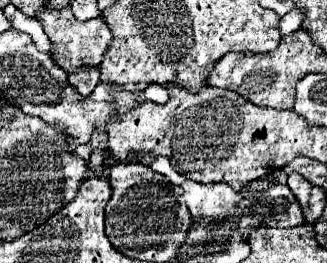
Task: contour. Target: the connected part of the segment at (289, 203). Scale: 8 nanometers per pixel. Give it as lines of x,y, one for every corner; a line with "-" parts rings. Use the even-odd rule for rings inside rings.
272,185
262,195
260,201
246,213
240,215
238,227
244,239
248,239
254,227
296,227
306,223
302,207
298,205
294,193
288,185

